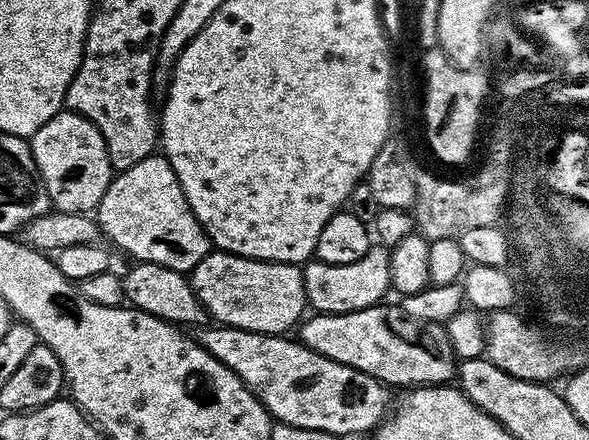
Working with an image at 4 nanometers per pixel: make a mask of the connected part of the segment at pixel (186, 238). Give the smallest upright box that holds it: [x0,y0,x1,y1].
[94,153,210,273]

